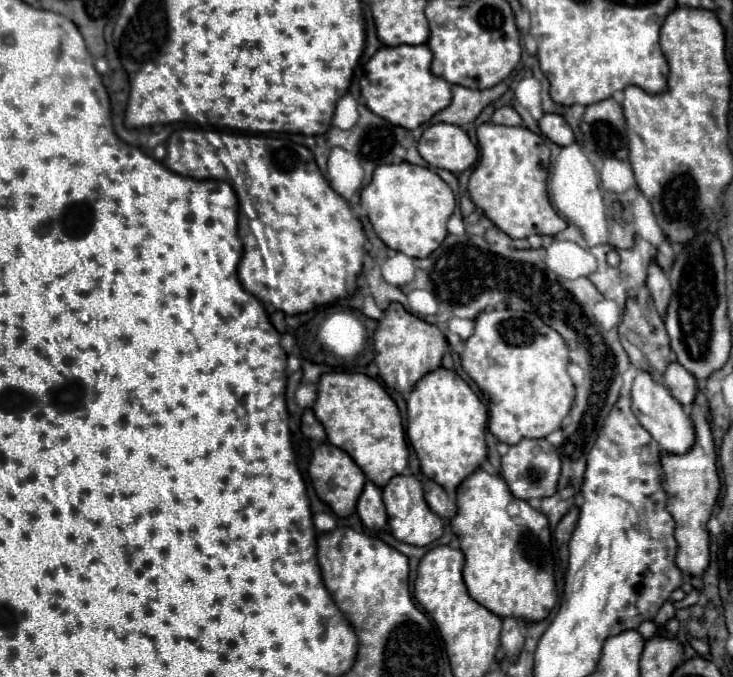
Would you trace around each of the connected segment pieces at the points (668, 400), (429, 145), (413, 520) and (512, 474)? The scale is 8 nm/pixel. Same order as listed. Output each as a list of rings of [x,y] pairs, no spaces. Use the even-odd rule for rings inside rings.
[[[638,370],[634,384],[632,384],[632,412],[636,414],[638,422],[650,432],[650,436],[660,444],[660,450],[666,454],[686,454],[694,442],[694,424],[690,416],[684,412],[682,404],[672,398],[672,394],[660,384],[654,382],[648,372]]]
[[[454,124],[428,126],[420,138],[418,152],[430,166],[444,168],[454,174],[464,172],[478,158],[478,150],[470,142],[468,134]]]
[[[394,476],[386,486],[384,486],[384,504],[386,504],[386,512],[388,512],[388,526],[392,528],[392,534],[396,536],[396,540],[406,542],[406,544],[414,544],[414,546],[426,546],[434,540],[438,540],[442,536],[442,518],[436,516],[426,500],[424,500],[424,492],[422,492],[422,484],[416,476]]]
[[[524,438],[522,442],[510,446],[508,454],[502,456],[500,476],[506,480],[512,494],[520,500],[546,498],[556,492],[556,484],[560,478],[560,458],[556,454],[556,448],[550,442],[546,442],[544,438],[540,438],[540,440]]]

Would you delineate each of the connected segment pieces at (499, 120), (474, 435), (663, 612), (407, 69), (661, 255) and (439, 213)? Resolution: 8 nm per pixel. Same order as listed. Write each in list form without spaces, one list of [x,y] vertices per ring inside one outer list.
[[[502,106],[502,108],[494,110],[492,122],[494,124],[504,124],[504,126],[520,126],[522,118],[520,118],[520,114],[512,106]]]
[[[444,366],[424,374],[408,394],[406,404],[406,432],[418,454],[422,472],[444,486],[446,492],[454,492],[486,460],[486,406],[454,370]]]
[[[666,602],[666,604],[660,608],[660,612],[656,614],[654,624],[656,624],[656,626],[664,626],[664,624],[666,624],[670,618],[674,618],[674,614],[676,614],[676,610],[674,610],[672,602]]]
[[[426,44],[410,46],[382,46],[366,64],[366,74],[360,80],[362,98],[366,106],[376,112],[380,118],[402,126],[402,128],[418,128],[428,122],[436,112],[444,110],[450,100],[450,84],[444,78],[438,78],[430,72],[432,52]]]
[[[664,240],[658,248],[658,256],[656,256],[656,262],[660,264],[660,268],[664,268],[664,272],[668,272],[668,268],[672,268],[672,260],[674,260],[674,252],[672,252],[672,246]]]
[[[400,162],[380,164],[380,168],[374,170],[372,182],[360,194],[360,204],[368,210],[374,232],[386,246],[412,258],[426,258],[446,238],[446,222],[454,212],[456,200],[450,186],[436,172]]]

